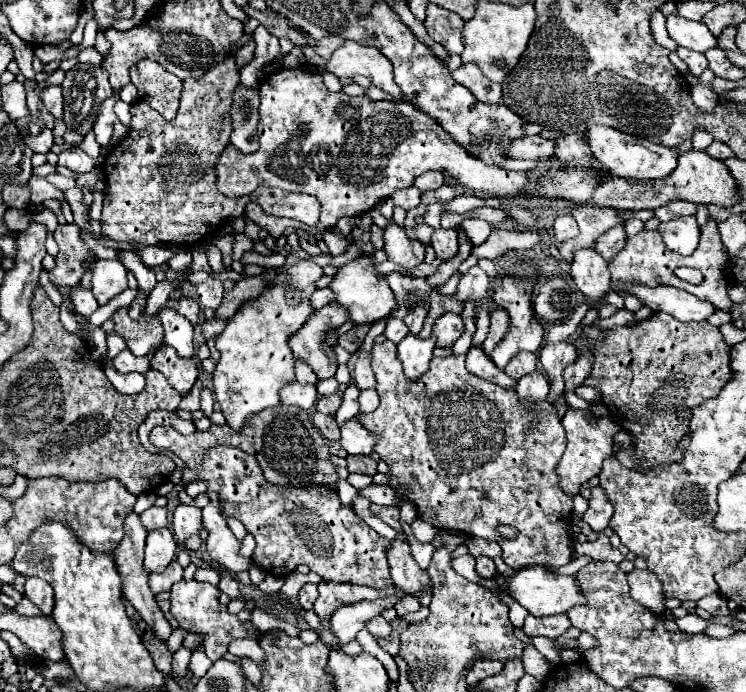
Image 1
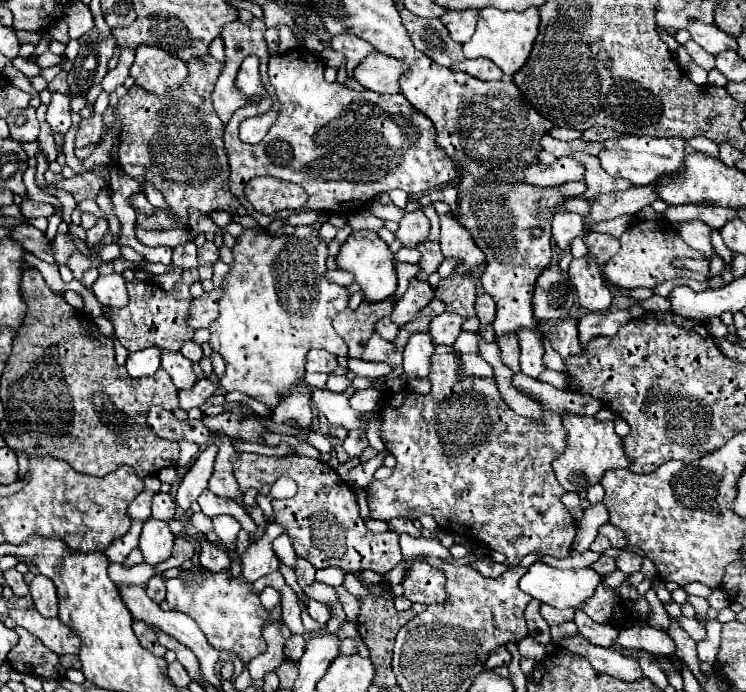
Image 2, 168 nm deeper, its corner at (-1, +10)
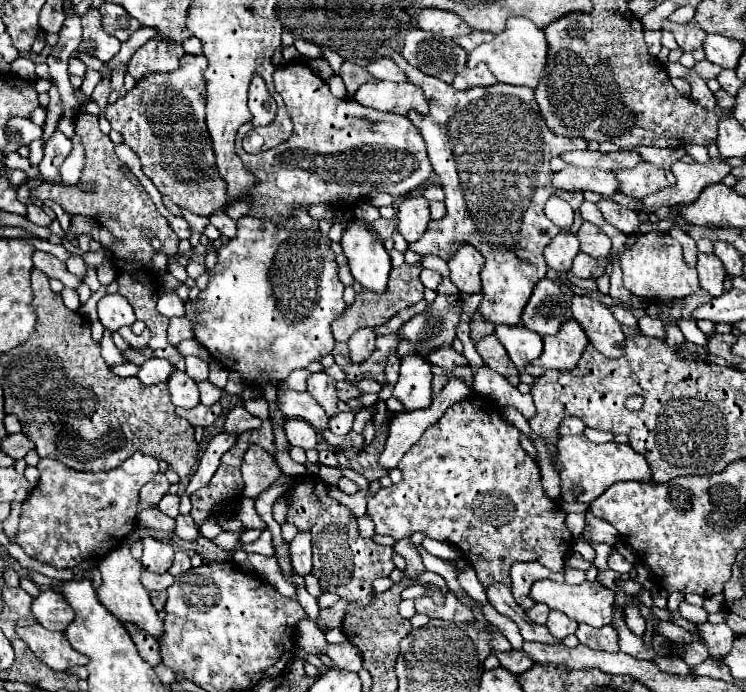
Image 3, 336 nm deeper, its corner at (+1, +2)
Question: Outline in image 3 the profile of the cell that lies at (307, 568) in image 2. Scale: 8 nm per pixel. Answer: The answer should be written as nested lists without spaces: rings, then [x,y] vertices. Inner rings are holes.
[[[299,532],[291,542],[291,564],[301,574],[311,572],[311,532]]]

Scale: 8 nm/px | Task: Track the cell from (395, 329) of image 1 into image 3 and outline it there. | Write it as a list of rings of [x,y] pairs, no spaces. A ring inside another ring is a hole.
[[[361,328],[349,338],[349,358],[353,364],[365,362],[375,350],[375,334],[373,328]]]

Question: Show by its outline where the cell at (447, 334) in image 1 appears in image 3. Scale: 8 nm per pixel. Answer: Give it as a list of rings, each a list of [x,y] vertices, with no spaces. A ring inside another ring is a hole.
[[[451,346],[449,348],[439,348],[429,354],[429,362],[443,368],[445,372],[451,372],[455,366],[465,366],[467,360],[463,354],[457,354]]]

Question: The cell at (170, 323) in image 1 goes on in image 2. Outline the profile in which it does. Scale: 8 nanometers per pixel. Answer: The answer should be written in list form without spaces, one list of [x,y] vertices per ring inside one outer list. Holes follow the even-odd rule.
[[[189,340],[189,342],[185,342],[183,346],[181,346],[181,350],[179,350],[185,358],[189,358],[191,362],[199,362],[201,360],[201,356],[203,356],[203,352],[201,352],[201,346],[195,342],[195,340]]]

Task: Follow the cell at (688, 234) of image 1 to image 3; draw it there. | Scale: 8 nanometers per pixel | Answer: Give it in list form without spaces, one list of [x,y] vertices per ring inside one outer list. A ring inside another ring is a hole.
[[[699,254],[699,262],[697,262],[697,272],[699,272],[699,282],[701,288],[713,296],[719,298],[719,294],[723,294],[723,280],[725,280],[725,272],[723,266],[719,262],[719,258],[715,254]]]

